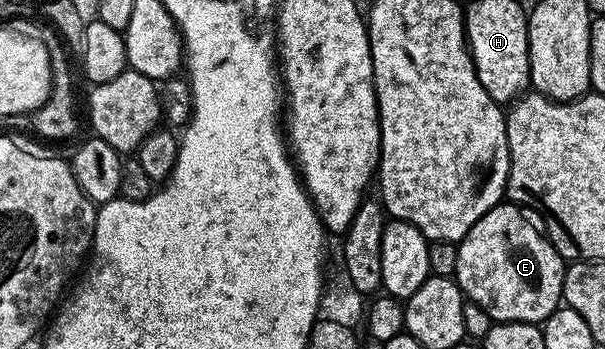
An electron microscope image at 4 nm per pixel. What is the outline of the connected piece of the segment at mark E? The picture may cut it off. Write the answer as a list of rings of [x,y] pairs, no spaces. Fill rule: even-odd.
[[[510,201],[498,203],[480,217],[473,229],[469,229],[469,233],[457,244],[459,252],[453,276],[455,282],[470,302],[481,305],[481,309],[485,309],[485,313],[489,313],[489,317],[497,323],[525,321],[542,324],[560,307],[563,298],[565,260],[546,234],[540,228],[538,231],[522,214],[526,215]]]

